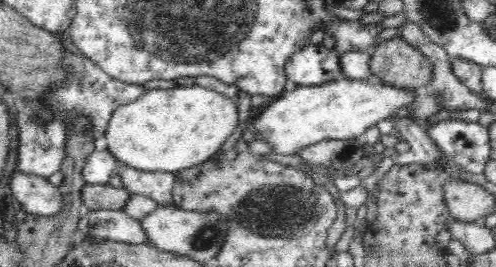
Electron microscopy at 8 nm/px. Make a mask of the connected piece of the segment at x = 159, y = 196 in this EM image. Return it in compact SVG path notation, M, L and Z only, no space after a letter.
M123 164L118 170L117 176L123 182L122 187L133 195L148 196L155 200L160 207L174 205L175 173L149 172Z

